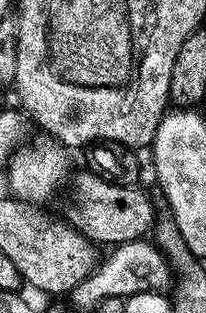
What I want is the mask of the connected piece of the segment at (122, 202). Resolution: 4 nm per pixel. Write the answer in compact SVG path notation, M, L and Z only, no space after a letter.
M93 170L82 173L80 189L76 192L76 205L68 212L72 227L80 229L80 233L97 246L115 246L145 239L153 231L158 211L152 205L151 198L132 184L105 179Z

